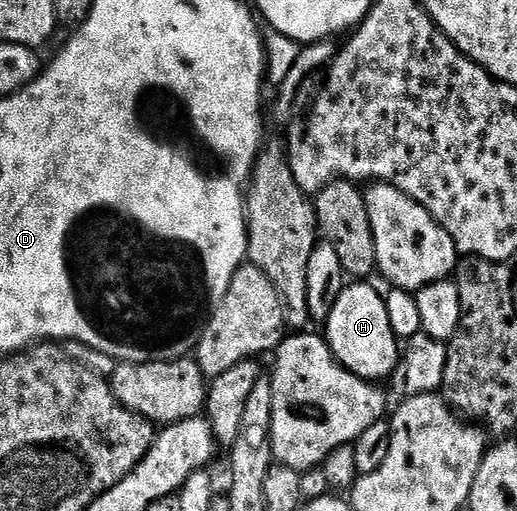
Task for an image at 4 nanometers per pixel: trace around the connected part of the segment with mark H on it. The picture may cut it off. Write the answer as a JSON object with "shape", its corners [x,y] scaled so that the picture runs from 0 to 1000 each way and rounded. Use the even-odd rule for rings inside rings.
{"shape":[[[677,552],[663,562],[650,583],[650,599],[642,599],[642,614],[627,630],[627,658],[636,667],[648,701],[696,742],[739,748],[745,736],[764,734],[774,712],[774,665],[764,658],[758,636],[750,626],[750,607],[741,573],[731,573],[716,552]]]}

